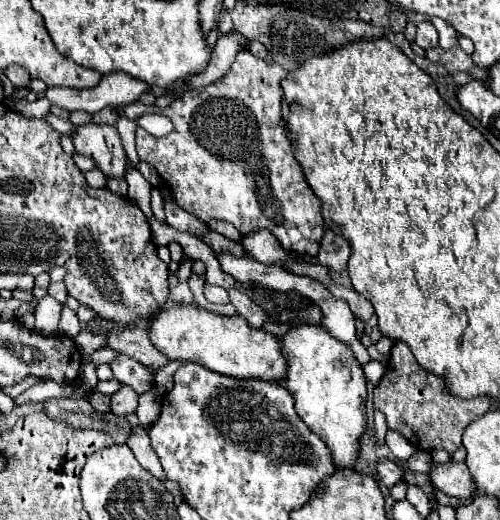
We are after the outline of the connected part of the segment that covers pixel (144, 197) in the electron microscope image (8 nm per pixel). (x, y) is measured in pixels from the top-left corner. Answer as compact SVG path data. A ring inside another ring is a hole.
M128 165L124 179L126 179L128 187L130 187L128 199L134 201L134 203L150 217L150 215L152 215L152 211L150 211L150 189L152 189L150 183L148 183L148 181L140 175L140 171L134 169L132 165Z

